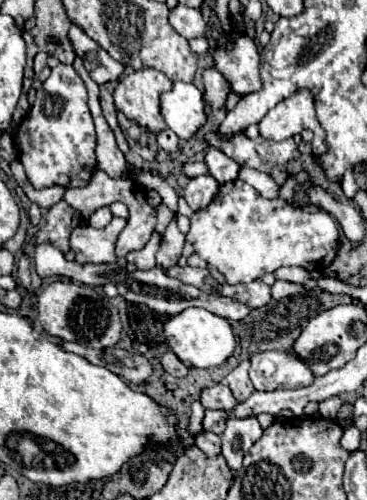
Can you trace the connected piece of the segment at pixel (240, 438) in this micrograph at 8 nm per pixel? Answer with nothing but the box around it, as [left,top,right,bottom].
[221,415,263,471]

